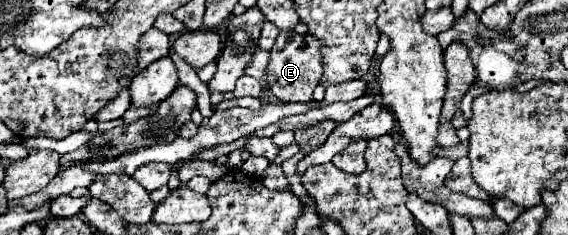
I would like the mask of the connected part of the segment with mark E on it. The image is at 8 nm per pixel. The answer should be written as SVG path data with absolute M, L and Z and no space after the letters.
M281 32L275 46L271 48L271 58L267 64L267 84L279 102L311 102L313 90L319 84L323 72L321 68L319 42L315 42L315 38L311 38L309 34L299 36L293 32Z

